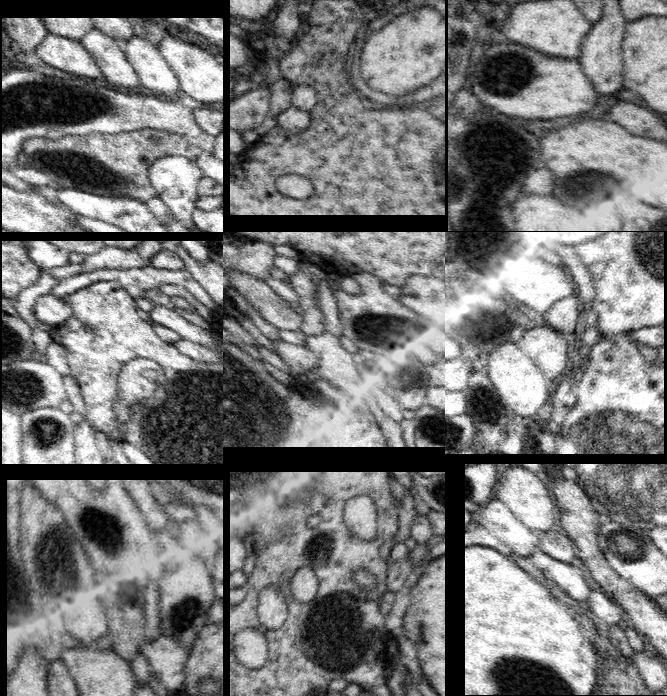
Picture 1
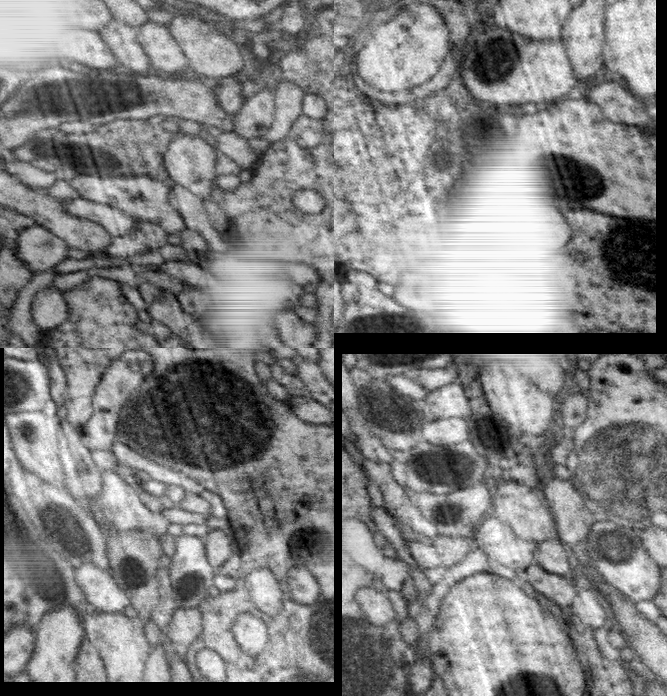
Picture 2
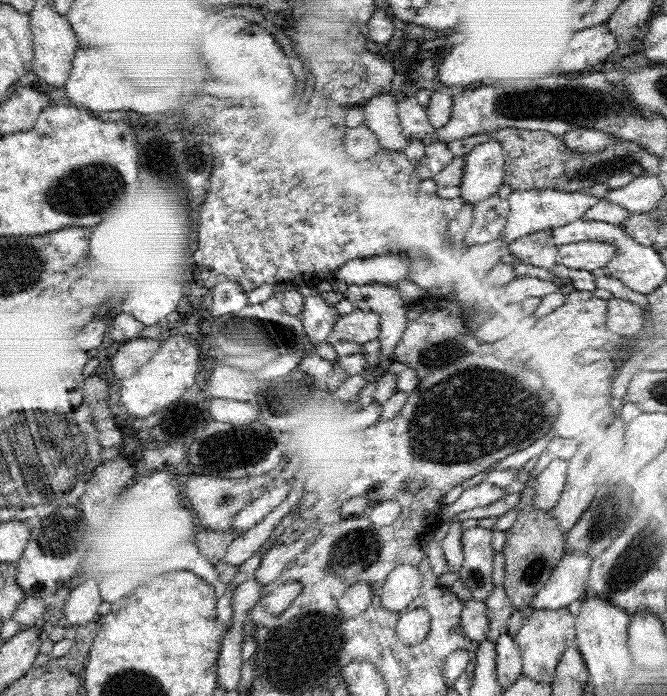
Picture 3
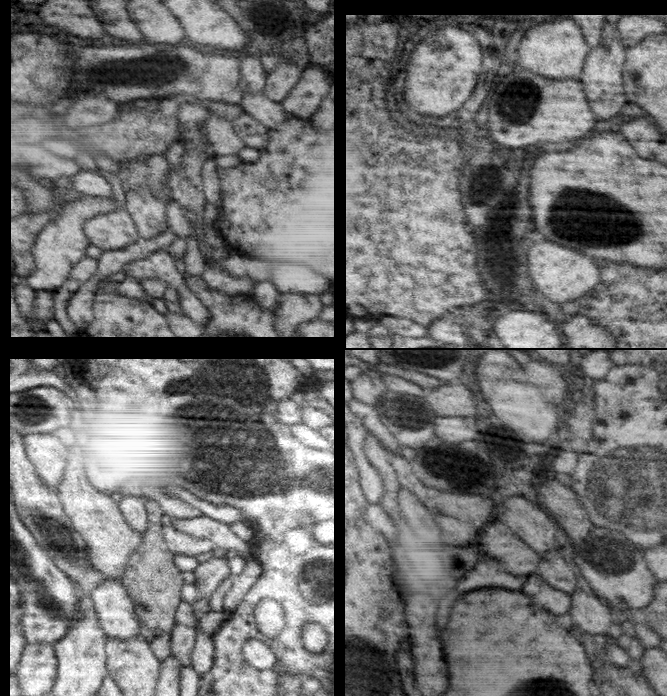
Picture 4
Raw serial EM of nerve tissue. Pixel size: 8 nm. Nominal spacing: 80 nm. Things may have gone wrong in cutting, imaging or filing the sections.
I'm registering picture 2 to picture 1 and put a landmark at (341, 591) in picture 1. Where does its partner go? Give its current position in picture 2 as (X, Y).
(350, 614)

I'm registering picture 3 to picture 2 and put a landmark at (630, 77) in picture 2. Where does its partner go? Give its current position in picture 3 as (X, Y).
(5, 85)

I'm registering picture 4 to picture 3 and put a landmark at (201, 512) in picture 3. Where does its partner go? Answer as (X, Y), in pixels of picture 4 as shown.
(475, 527)

